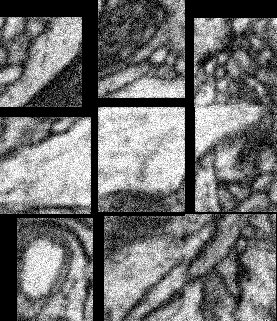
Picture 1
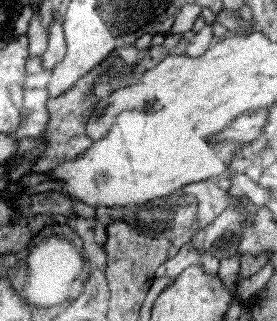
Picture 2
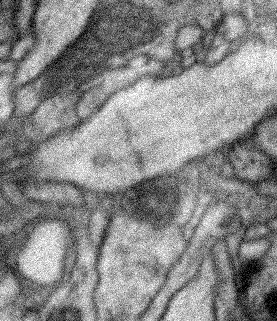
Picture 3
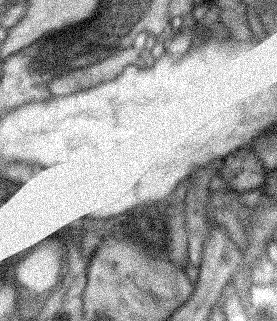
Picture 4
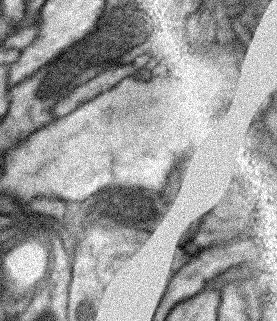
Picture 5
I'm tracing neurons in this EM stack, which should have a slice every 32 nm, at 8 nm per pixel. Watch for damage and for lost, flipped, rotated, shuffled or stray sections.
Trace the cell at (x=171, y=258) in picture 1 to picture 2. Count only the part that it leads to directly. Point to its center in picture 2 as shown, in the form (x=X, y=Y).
(x=133, y=263)

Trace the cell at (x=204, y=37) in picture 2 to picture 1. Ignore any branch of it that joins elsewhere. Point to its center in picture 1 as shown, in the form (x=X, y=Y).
(x=204, y=97)

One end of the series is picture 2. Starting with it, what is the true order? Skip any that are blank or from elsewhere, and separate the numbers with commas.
2, 3, 4, 5, 1

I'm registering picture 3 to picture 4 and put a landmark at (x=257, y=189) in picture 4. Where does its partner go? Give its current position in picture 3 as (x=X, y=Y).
(x=268, y=180)

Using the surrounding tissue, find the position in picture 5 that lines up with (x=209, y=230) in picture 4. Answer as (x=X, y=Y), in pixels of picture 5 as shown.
(x=237, y=236)

